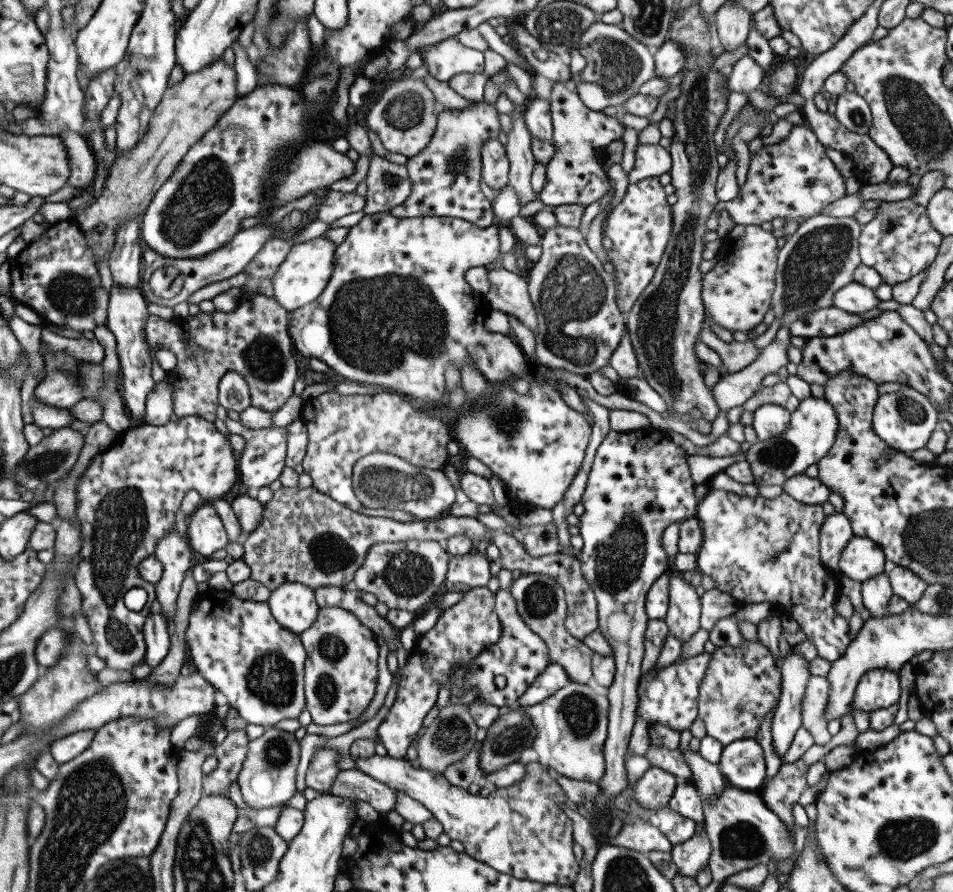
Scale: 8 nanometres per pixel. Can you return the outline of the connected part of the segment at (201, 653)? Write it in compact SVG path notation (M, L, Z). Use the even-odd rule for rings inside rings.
M206 587L197 593L197 602L190 608L185 632L185 646L189 648L191 662L199 675L227 699L237 714L248 724L270 725L297 718L304 706L305 651L295 633L281 628L271 618L266 602L237 599L231 592L211 590Z

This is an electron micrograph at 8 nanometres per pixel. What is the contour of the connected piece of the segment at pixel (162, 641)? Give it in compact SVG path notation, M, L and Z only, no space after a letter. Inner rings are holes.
M156 607L145 617L142 633L146 648L142 662L155 668L168 653L171 645L167 621L161 617L161 612L157 611Z

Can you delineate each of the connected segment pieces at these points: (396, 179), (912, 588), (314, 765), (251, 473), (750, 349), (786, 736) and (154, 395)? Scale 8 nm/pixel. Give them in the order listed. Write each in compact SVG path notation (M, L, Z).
M374 152L369 156L364 181L367 190L362 211L365 216L391 211L411 194L406 167L391 163Z
M899 565L890 567L887 579L889 579L892 595L899 596L910 607L914 606L916 600L923 594L923 590L927 588L927 584L922 579Z
M319 749L313 753L306 769L304 783L307 788L322 794L330 789L331 783L339 770L335 761L340 756L332 749Z
M229 417L223 422L230 434L244 438L244 447L236 455L238 478L243 484L241 493L245 493L249 488L256 489L261 488L261 486L268 486L270 482L277 479L285 465L287 429L285 427L274 427L273 425L267 428L250 429Z
M703 325L699 329L698 338L700 342L707 345L709 349L715 351L715 353L720 356L721 362L723 363L723 365L721 365L721 370L725 370L724 372L721 372L720 377L723 376L722 374L731 374L745 368L745 366L751 364L751 362L753 362L758 355L758 351L755 349L755 344L753 344L753 341L748 339L746 342L733 341L732 343L727 344L727 342L723 342L723 340L719 340L713 331L711 331L711 329L709 329L706 325Z
M790 646L791 653L782 657L780 662L780 695L777 698L776 708L774 709L774 716L770 724L770 737L771 744L774 748L775 754L780 757L786 754L787 749L790 747L792 738L795 731L800 725L800 704L803 692L805 692L805 686L807 686L807 680L811 678L807 668L807 661L799 655L795 655L792 650L793 646Z
M164 377L145 396L143 422L153 426L164 425L172 413L171 402L171 390Z

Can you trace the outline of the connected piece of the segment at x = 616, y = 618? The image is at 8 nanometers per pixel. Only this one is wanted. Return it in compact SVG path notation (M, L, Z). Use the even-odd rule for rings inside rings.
M633 425L625 432L609 429L595 451L580 497L583 512L576 526L583 547L575 558L596 600L596 630L608 642L614 658L614 678L606 695L608 725L602 746L606 769L598 780L600 793L594 798L595 815L590 821L590 833L598 847L601 843L609 843L616 823L611 802L628 783L624 762L636 717L637 686L644 653L648 620L644 600L651 584L670 569L670 561L661 546L661 533L673 522L694 517L697 508L695 483L691 480L686 457L663 428Z

